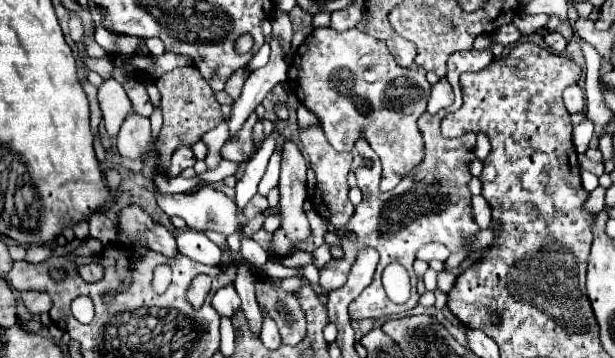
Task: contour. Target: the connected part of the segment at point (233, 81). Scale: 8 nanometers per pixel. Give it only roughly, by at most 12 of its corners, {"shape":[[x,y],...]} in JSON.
{"shape":[[236,69],[226,81],[232,99],[240,97],[250,69]]}

